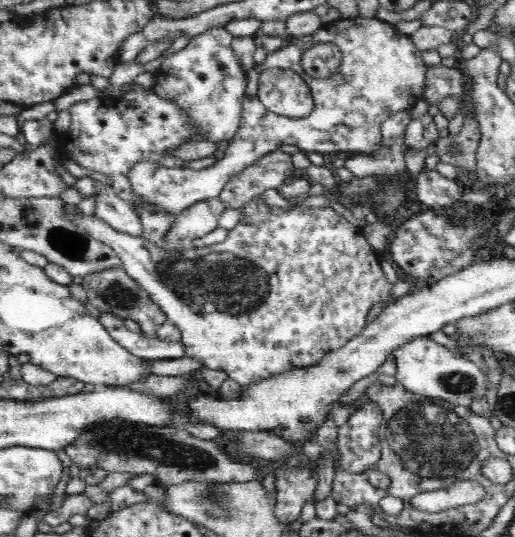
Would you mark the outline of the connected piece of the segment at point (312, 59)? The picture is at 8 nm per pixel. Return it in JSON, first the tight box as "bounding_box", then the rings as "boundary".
{"bounding_box":[301,41,343,78],"boundary":[[[333,41],[311,45],[301,56],[301,68],[313,78],[333,78],[343,62],[341,47]]]}

